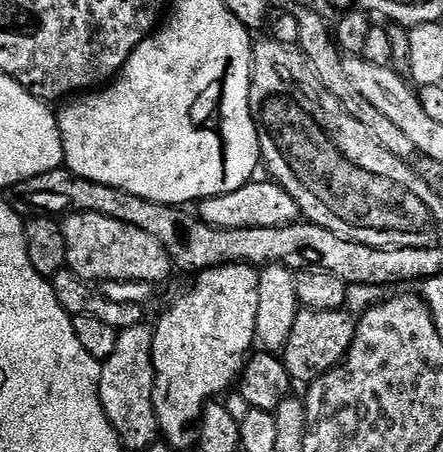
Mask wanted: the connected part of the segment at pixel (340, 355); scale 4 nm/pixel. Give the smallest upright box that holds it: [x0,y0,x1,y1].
[283,309,357,383]

